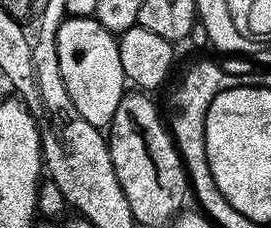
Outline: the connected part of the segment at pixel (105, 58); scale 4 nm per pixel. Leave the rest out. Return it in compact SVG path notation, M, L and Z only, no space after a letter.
M71 16L63 19L54 41L60 62L60 78L68 90L68 98L72 98L72 106L76 106L92 126L105 129L112 122L112 114L116 114L116 106L120 106L128 84L124 66L120 66L115 33L109 32L97 18Z

